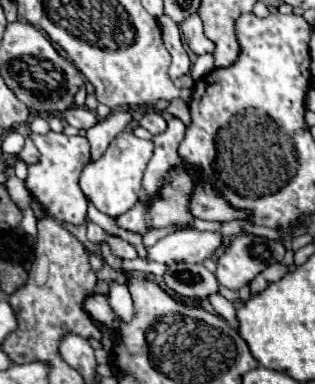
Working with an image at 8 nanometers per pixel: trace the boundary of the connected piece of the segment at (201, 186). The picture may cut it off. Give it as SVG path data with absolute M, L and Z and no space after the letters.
M196 178L194 190L192 190L192 202L190 202L190 214L200 220L208 222L232 222L232 220L248 220L252 216L250 210L234 208L226 204L226 198L222 198L212 184L208 184L202 178Z

